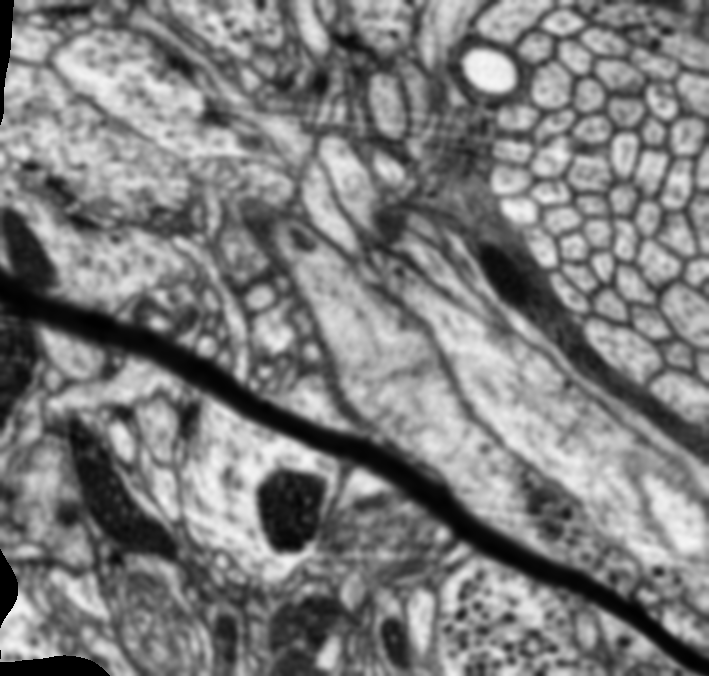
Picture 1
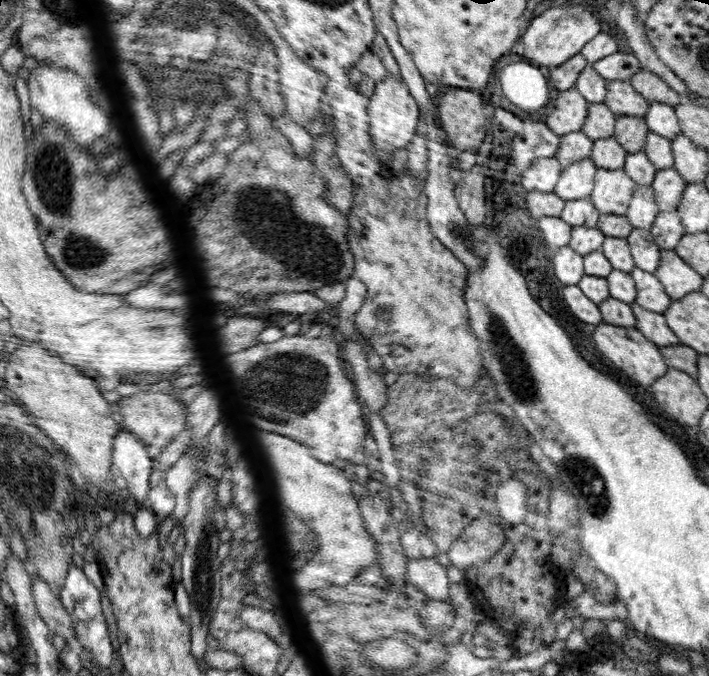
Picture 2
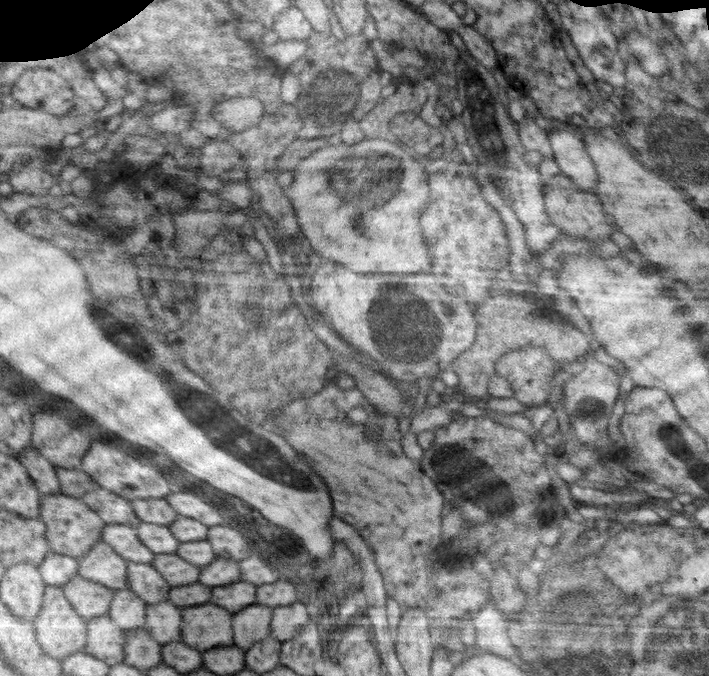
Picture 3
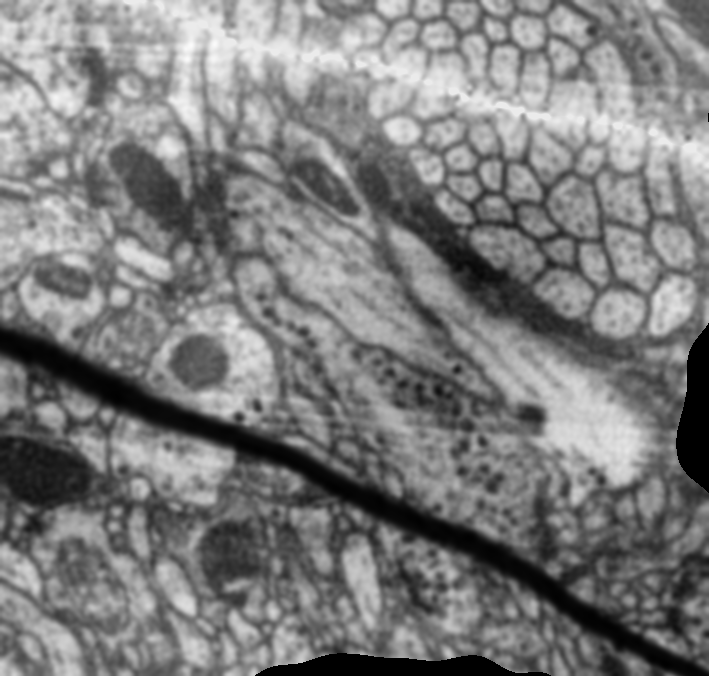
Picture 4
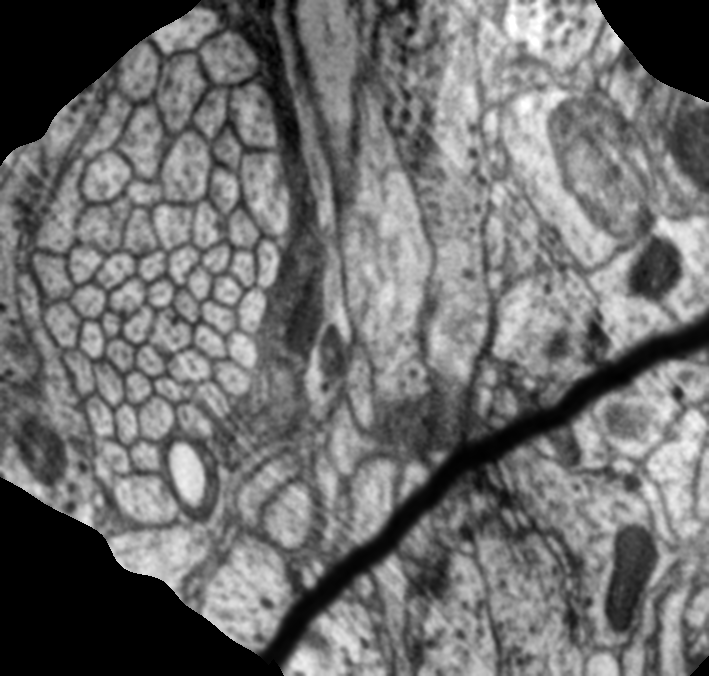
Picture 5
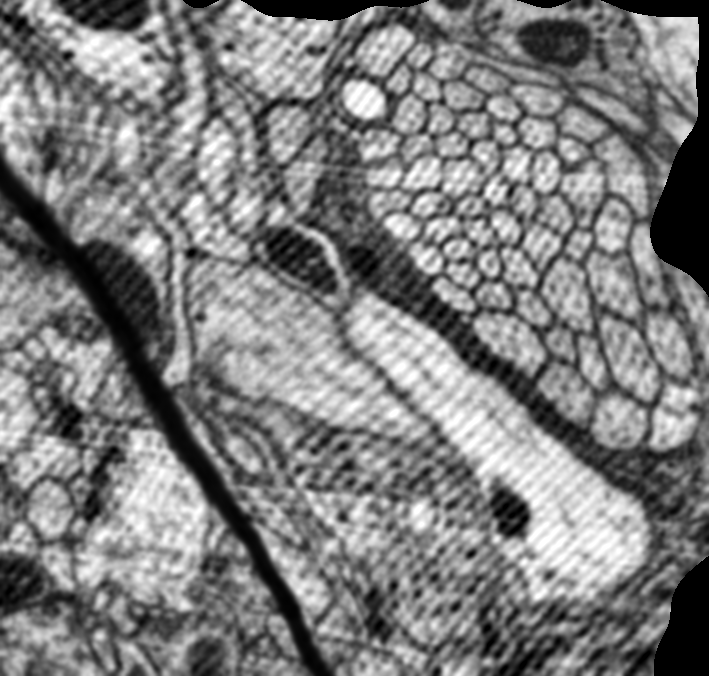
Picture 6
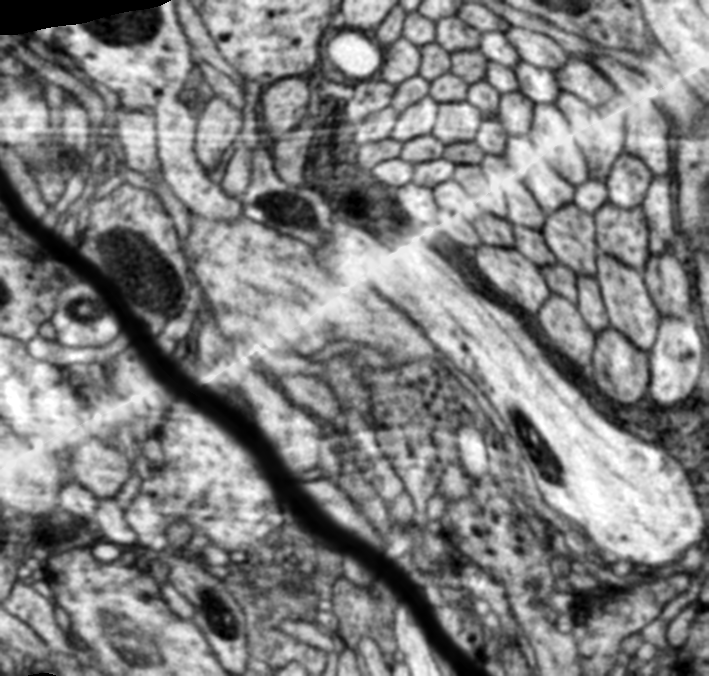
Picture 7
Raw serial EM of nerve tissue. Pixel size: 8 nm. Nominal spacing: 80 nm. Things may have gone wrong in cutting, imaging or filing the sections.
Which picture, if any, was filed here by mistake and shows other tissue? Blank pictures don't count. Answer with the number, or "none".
none

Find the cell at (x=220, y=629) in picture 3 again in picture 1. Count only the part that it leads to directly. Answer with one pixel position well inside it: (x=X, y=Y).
(x=589, y=172)

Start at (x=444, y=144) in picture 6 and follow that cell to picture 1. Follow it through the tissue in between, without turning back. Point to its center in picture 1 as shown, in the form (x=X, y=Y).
(x=595, y=129)

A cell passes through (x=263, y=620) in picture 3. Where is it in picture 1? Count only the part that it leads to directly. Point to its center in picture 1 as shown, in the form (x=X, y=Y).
(x=552, y=162)

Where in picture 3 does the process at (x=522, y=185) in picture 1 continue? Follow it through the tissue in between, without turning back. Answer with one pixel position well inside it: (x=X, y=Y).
(x=281, y=591)

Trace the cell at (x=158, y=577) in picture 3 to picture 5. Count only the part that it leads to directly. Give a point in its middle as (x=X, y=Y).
(x=181, y=261)

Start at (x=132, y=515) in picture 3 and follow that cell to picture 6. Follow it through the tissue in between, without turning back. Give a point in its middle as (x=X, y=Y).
(x=531, y=305)

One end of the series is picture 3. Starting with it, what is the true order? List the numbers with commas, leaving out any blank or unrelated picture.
3, 2, 7, 6, 4, 5, 1

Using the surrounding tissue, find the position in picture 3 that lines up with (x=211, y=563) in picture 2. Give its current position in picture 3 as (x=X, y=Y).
(x=469, y=99)

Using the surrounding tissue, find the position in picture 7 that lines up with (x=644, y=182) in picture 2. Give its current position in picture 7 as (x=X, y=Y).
(x=490, y=105)

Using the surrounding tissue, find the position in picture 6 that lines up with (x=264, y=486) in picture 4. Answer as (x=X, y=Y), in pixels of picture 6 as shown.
(x=244, y=594)

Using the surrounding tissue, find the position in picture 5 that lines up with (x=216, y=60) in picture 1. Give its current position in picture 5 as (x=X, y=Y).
(x=382, y=630)

